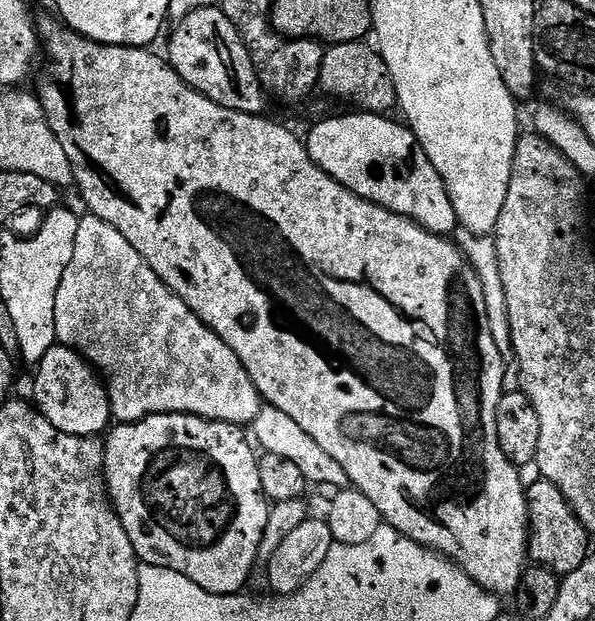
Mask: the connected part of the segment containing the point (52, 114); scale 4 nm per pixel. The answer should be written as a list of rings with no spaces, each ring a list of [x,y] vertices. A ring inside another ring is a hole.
[[[57,18],[40,21],[39,40],[44,47],[45,44],[49,47],[49,60],[53,63],[49,68],[49,77],[41,84],[39,99],[55,138],[59,138],[59,146],[63,146],[63,151],[67,153],[67,158],[71,158],[75,188],[76,191],[81,191],[81,196],[85,199],[86,206],[89,207],[86,209],[92,215],[98,216],[103,222],[115,226],[115,230],[119,230],[119,234],[123,234],[123,238],[127,238],[127,242],[131,242],[131,246],[135,246],[135,250],[139,250],[139,254],[145,259],[147,266],[151,266],[151,270],[155,270],[155,274],[159,274],[159,278],[163,283],[176,296],[183,298],[183,302],[187,302],[190,310],[212,332],[219,334],[219,338],[223,338],[223,342],[227,342],[227,346],[231,346],[231,350],[235,350],[239,362],[243,362],[243,366],[247,370],[251,382],[257,388],[257,393],[260,394],[262,401],[270,408],[283,410],[283,414],[287,414],[287,418],[292,418],[298,426],[303,426],[303,430],[307,430],[307,434],[311,434],[311,438],[315,438],[315,442],[319,442],[319,446],[323,446],[323,450],[327,450],[327,454],[331,454],[331,458],[335,458],[335,462],[339,462],[339,466],[343,466],[350,485],[356,491],[367,494],[367,498],[371,498],[371,502],[375,502],[375,510],[379,510],[382,521],[388,527],[395,529],[399,534],[403,534],[408,540],[414,540],[419,546],[430,548],[431,551],[437,552],[440,556],[444,556],[445,559],[452,560],[458,568],[463,569],[486,592],[491,592],[498,598],[509,596],[513,591],[516,593],[521,587],[527,565],[531,560],[531,533],[529,531],[527,486],[521,480],[518,465],[513,464],[507,458],[507,454],[503,454],[503,446],[499,440],[497,411],[499,410],[501,398],[506,393],[504,390],[504,374],[507,367],[507,358],[500,352],[499,346],[496,345],[496,338],[491,332],[491,321],[488,318],[483,283],[480,282],[479,274],[469,264],[461,249],[457,247],[452,239],[435,236],[426,228],[419,227],[414,220],[409,220],[406,216],[396,216],[395,213],[389,212],[385,208],[380,208],[378,204],[372,204],[363,198],[359,198],[354,192],[347,190],[342,184],[332,180],[316,164],[305,148],[305,140],[302,137],[297,137],[291,129],[284,128],[283,125],[276,124],[273,120],[265,120],[264,115],[243,114],[235,110],[227,110],[223,106],[211,102],[211,98],[199,94],[190,84],[183,82],[183,78],[179,78],[176,70],[169,65],[168,59],[161,57],[160,60],[155,53],[149,52],[153,50],[123,48],[117,44],[100,44],[74,32],[72,28],[66,26]]]

